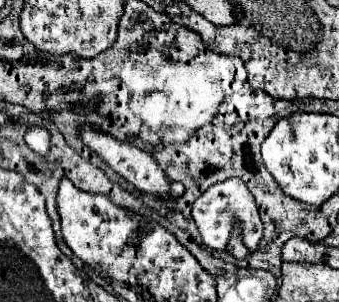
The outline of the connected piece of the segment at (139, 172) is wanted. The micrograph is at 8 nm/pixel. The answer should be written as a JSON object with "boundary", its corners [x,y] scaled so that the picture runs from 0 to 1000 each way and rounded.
{"boundary":[[[248,417],[236,444],[242,444],[248,477],[254,477],[271,503],[283,503],[295,523],[307,523],[307,536],[313,536],[324,556],[336,556],[354,583],[366,583],[378,603],[389,603],[407,629],[466,642],[472,656],[499,652],[504,672],[543,642],[543,609],[534,603],[496,603],[490,583],[484,583],[484,570],[472,563],[472,550],[454,536],[454,523],[448,523],[437,503],[425,503],[425,497],[413,497],[413,490],[378,477],[378,470],[336,464],[324,444],[301,444],[301,437],[289,437],[289,430],[265,424],[265,417]]]}

